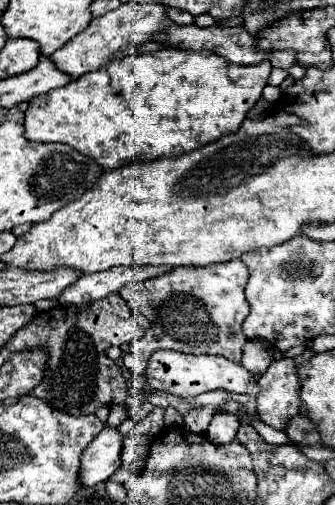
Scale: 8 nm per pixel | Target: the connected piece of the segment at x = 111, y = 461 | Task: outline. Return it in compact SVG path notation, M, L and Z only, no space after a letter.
M104 428L84 450L80 466L80 486L92 488L106 482L120 466L122 436L118 428Z

